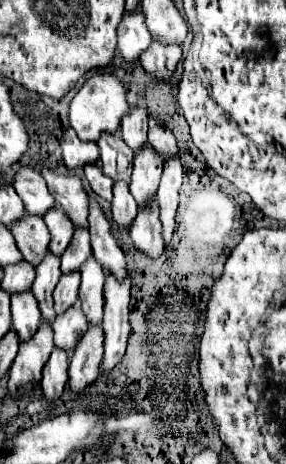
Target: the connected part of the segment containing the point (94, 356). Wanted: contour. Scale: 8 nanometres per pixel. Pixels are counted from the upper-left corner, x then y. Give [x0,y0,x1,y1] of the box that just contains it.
[69,325,103,391]

